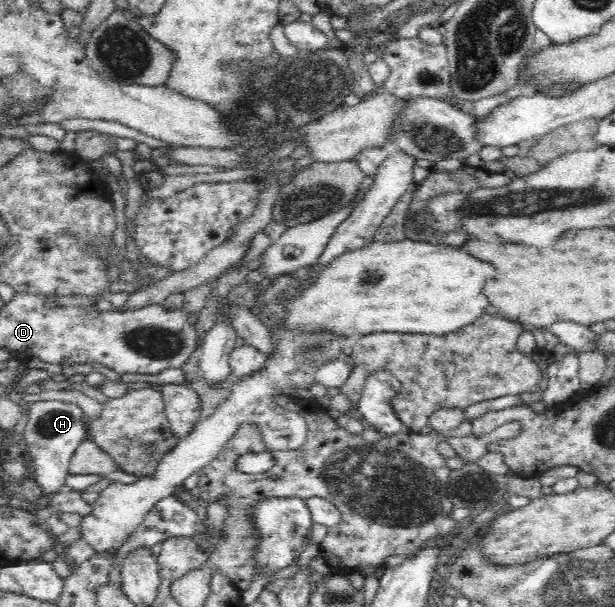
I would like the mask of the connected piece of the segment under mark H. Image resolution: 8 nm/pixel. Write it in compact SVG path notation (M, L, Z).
M58 400L38 401L30 404L30 414L24 429L29 461L33 466L33 477L41 488L41 501L37 505L27 506L33 516L35 526L45 527L51 517L50 499L54 494L64 491L71 459L81 441L89 440L86 431L87 417L84 411L73 402Z

